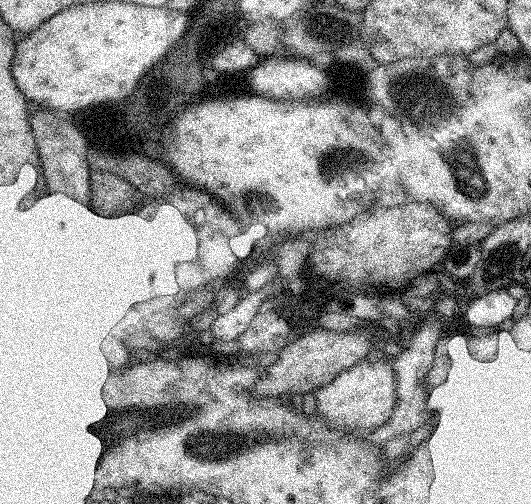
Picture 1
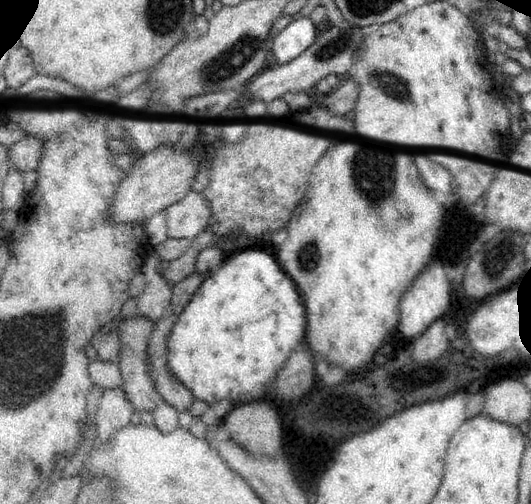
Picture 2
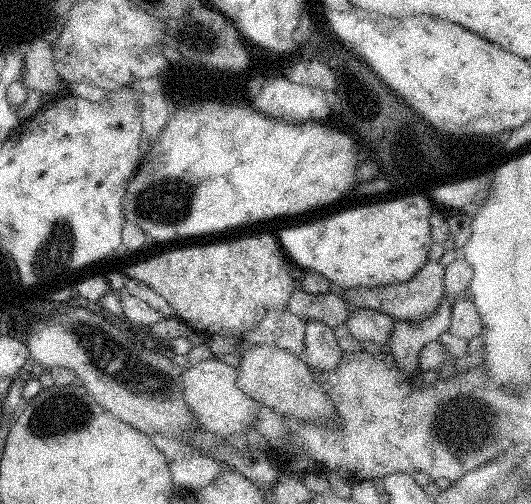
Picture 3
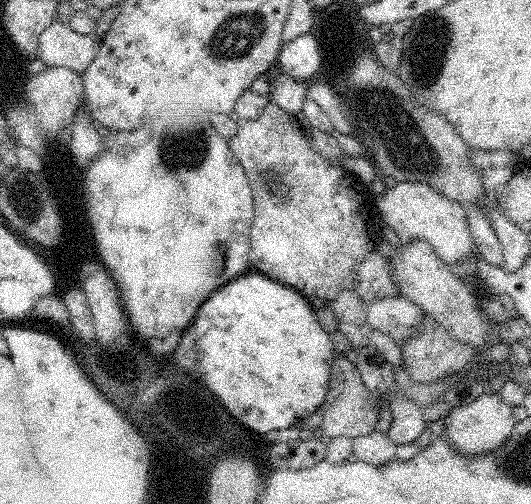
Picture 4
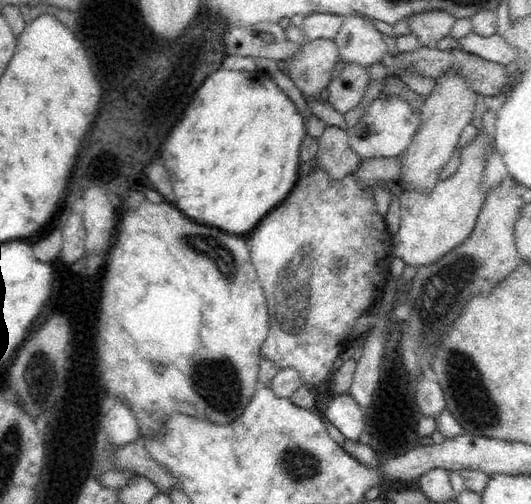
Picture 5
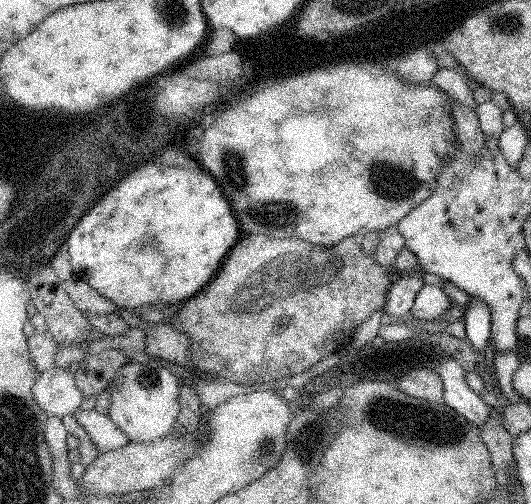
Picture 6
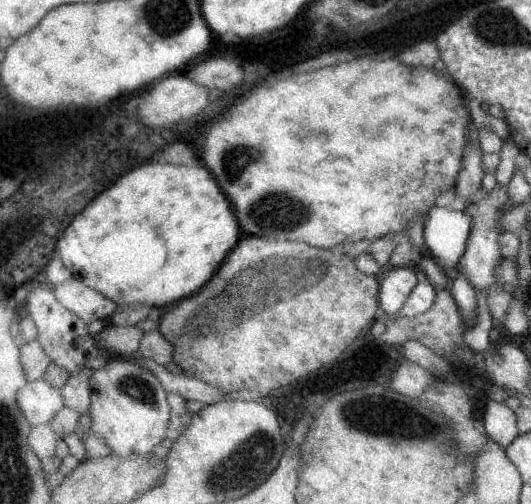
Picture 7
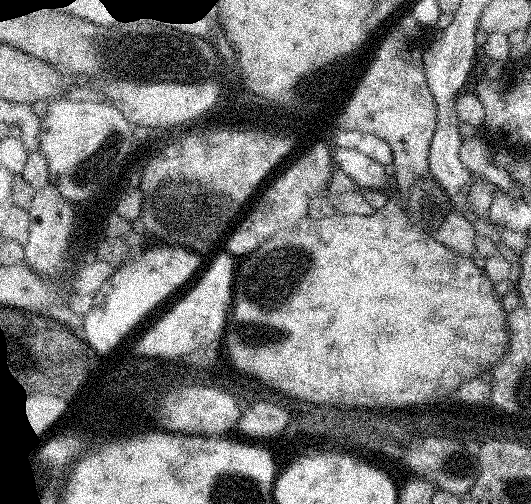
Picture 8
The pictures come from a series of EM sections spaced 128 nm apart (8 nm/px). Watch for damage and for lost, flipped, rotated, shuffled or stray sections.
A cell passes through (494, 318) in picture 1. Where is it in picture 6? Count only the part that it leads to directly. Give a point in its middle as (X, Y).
(431, 303)

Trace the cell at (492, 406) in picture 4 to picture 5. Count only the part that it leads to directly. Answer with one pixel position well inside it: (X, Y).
(429, 27)

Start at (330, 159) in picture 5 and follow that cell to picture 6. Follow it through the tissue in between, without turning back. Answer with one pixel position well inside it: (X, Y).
(163, 341)

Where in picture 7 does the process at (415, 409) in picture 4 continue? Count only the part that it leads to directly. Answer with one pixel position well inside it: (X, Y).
(39, 402)

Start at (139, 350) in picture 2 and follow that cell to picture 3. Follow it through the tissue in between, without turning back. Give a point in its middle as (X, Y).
(408, 339)

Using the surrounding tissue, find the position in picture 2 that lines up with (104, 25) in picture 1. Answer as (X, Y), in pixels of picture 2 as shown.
(414, 481)

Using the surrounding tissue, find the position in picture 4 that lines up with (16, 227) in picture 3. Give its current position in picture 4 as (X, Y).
(196, 1)

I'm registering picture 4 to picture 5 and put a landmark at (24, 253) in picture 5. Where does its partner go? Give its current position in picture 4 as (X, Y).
(31, 314)

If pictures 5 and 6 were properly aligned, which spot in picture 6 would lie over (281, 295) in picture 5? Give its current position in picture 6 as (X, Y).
(310, 260)

